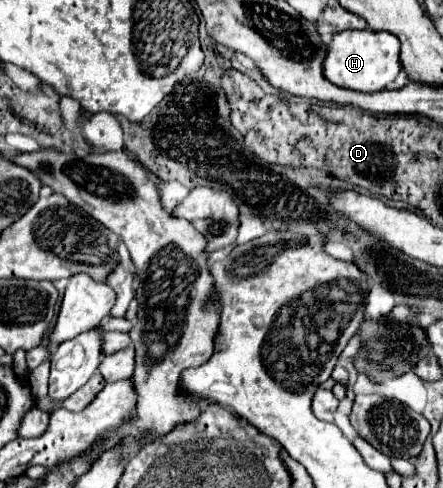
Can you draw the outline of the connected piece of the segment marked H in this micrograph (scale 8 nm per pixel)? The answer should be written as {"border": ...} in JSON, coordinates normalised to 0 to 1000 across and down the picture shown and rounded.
{"border":[[[833,57],[779,61],[765,70],[752,70],[738,94],[729,156],[747,164],[756,176],[792,180],[810,189],[856,189],[878,168],[887,168],[901,148],[905,148],[901,82],[878,66],[842,66]]]}

